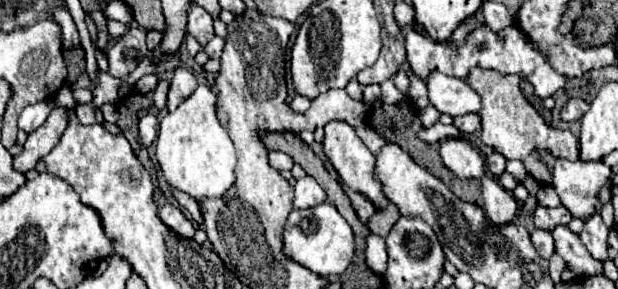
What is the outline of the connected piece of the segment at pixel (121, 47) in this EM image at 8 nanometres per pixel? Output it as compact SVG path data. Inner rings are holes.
M129 27L129 31L107 51L109 73L113 77L125 77L141 63L147 53L149 49L145 45L145 31L139 27Z

